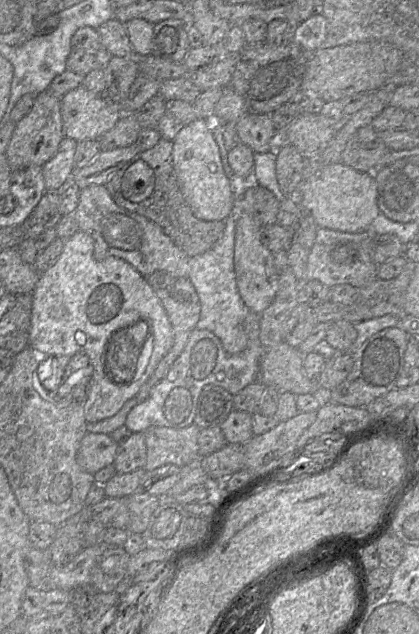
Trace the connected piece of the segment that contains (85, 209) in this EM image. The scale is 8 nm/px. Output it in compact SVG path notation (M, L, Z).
M91 185L80 191L78 205L73 212L80 231L94 240L94 259L120 258L143 276L163 270L174 276L189 277L189 257L163 229L150 219L130 212L115 203L105 185Z

